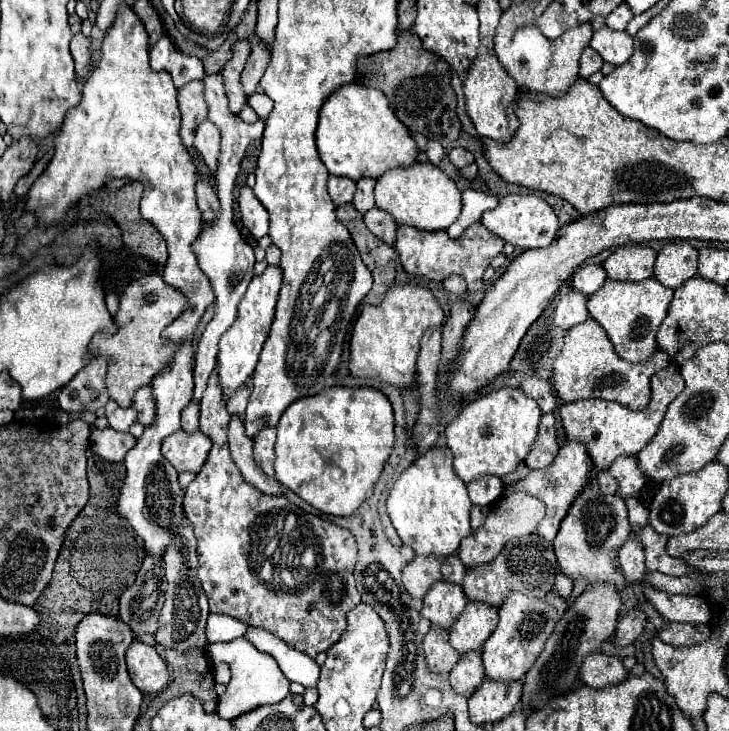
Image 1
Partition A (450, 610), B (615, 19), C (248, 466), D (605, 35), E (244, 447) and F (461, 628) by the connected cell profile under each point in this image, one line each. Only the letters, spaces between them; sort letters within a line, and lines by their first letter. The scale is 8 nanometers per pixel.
A
B
C E
D
F

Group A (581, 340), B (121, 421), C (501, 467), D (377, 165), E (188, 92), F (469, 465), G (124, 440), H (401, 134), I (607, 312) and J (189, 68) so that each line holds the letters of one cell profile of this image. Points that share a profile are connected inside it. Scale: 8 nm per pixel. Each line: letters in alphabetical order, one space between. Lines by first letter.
A
B
C F
D H
E
G
I
J

